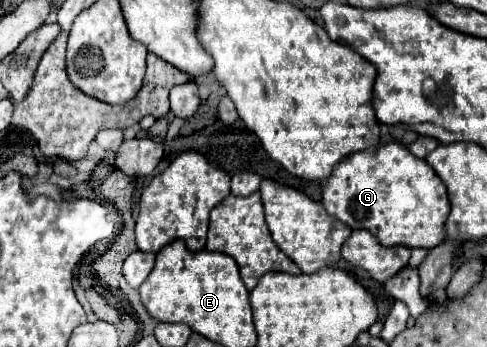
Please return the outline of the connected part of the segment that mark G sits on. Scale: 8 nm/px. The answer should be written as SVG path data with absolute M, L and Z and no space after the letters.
M389 142L371 150L355 152L337 164L337 170L323 184L325 210L345 222L351 230L369 230L383 246L433 248L445 238L445 220L449 216L447 188L435 170L421 158L415 158L403 144Z

